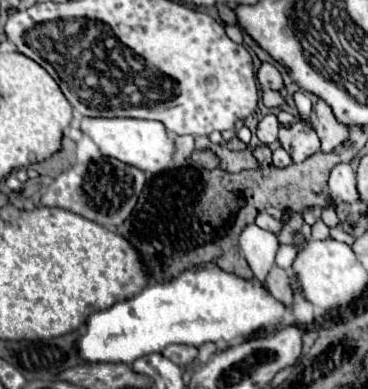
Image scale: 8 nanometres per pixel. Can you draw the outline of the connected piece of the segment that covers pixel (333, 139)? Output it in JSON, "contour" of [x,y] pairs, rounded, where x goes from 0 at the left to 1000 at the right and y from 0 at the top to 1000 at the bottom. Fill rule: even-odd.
{"contour":[[[867,254],[861,270],[856,270],[856,290],[861,290],[861,306],[867,316],[856,321],[856,337],[872,357],[872,388],[905,388],[916,373],[932,373],[948,352],[948,326],[921,316],[905,296],[905,280],[878,260]]]}

